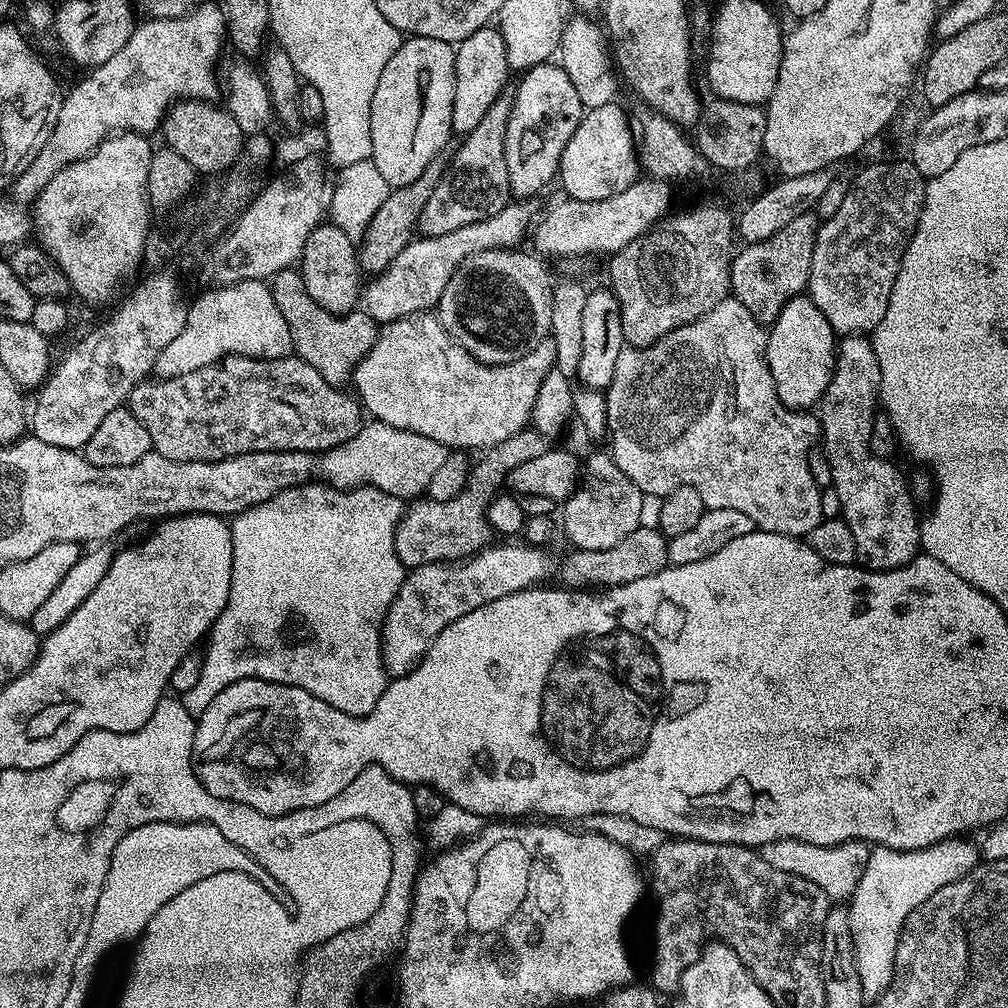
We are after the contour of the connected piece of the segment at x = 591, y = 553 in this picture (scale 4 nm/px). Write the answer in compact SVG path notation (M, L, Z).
M638 527L627 536L627 539L610 546L608 550L569 551L569 556L562 560L558 568L558 576L565 580L572 590L603 590L613 588L626 582L634 582L638 578L652 576L660 572L669 563L668 540L657 528Z

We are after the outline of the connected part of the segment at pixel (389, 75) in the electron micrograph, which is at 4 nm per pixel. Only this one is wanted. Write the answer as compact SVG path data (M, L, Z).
M412 36L386 62L370 102L372 160L391 189L406 186L429 165L434 154L453 139L455 47L438 38Z

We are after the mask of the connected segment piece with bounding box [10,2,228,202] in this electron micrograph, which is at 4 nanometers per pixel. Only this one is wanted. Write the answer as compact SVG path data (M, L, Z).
M204 2L197 3L192 11L187 12L185 16L178 18L170 18L169 20L154 20L151 18L143 21L145 24L133 27L130 38L126 42L126 46L122 46L122 50L118 50L118 54L114 54L114 58L110 58L110 62L102 62L97 68L91 69L84 77L73 86L72 89L67 89L64 92L64 101L58 110L58 122L54 126L54 130L50 130L50 138L46 138L46 142L42 146L42 150L38 150L38 154L34 158L34 162L30 162L30 166L26 166L20 173L11 181L10 192L17 201L32 202L37 196L42 194L42 190L46 186L46 182L50 182L50 178L54 178L54 174L58 174L58 170L62 170L68 164L78 162L82 158L89 156L93 150L108 139L109 136L117 132L139 132L141 134L152 134L152 131L159 129L164 123L164 114L176 103L177 100L206 100L209 102L215 101L218 96L218 64L216 68L216 59L220 56L220 51L223 50L224 44L226 48L226 37L228 34L228 26L224 18L224 10L219 3L212 2L212 4L204 4Z

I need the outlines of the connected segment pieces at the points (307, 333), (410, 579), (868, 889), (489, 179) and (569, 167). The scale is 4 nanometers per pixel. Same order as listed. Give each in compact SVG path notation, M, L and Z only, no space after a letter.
M295 267L282 269L273 276L270 287L278 310L282 310L282 318L286 318L290 326L292 352L314 366L314 370L318 370L318 374L322 374L326 382L343 385L343 380L347 381L351 377L360 359L376 341L377 321L363 310L353 310L345 316L335 316L330 314L330 310L322 310L322 306L318 306L318 302L314 302L314 298L306 294L306 286Z
M527 542L502 543L506 544L486 547L467 560L423 564L405 575L380 632L380 653L384 655L389 677L404 676L412 671L423 660L434 638L438 638L450 622L458 622L462 614L470 614L470 610L478 610L478 606L498 602L498 598L506 598L506 594L543 585L551 572L553 575L558 560L548 553L547 547Z
M963 835L951 836L950 839L932 844L928 848L909 852L899 852L893 848L879 846L869 851L866 870L862 870L862 878L846 908L850 934L853 935L854 960L857 962L858 977L861 978L865 997L875 998L883 994L896 975L896 951L900 941L900 931L908 915L914 909L922 907L935 892L942 890L942 886L950 886L950 882L958 882L958 878L970 874L970 870L974 870L981 860L982 852L978 844L976 848L972 838L965 838Z
M501 94L494 106L486 110L482 122L466 133L461 139L464 141L456 144L456 157L452 159L448 175L430 195L421 212L418 228L423 235L448 234L450 230L462 230L462 226L482 222L486 217L498 214L498 210L505 208L513 199L504 153L506 122L511 109L512 96Z
M610 101L604 106L586 110L581 116L578 126L571 135L566 149L563 150L562 158L559 162L558 180L562 182L565 190L563 192L569 199L578 201L601 201L605 198L612 198L615 194L620 194L639 179L639 155L635 143L634 133L627 111L625 112L615 101Z

